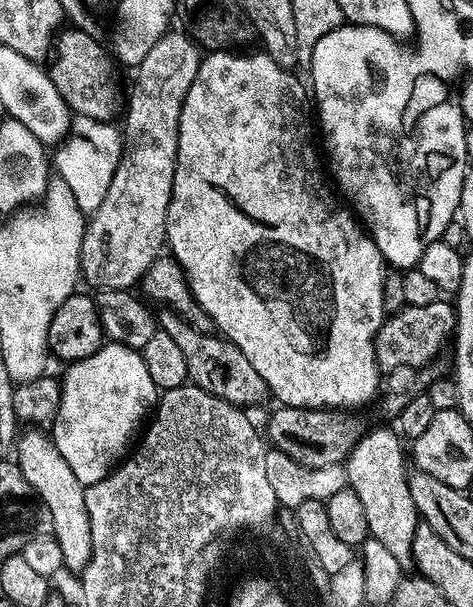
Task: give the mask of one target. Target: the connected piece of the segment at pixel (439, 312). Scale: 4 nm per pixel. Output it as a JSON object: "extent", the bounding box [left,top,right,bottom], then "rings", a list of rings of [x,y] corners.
{"extent":[373,298,457,370],"rings":[[[438,298],[427,306],[406,304],[393,315],[386,315],[377,336],[373,339],[377,366],[382,370],[388,368],[413,368],[420,370],[441,352],[445,343],[450,343],[457,325],[457,314],[452,303],[445,298]]]}

